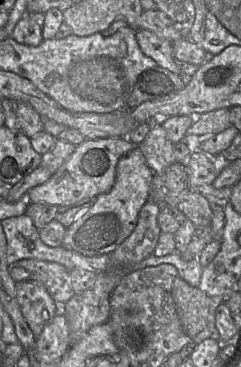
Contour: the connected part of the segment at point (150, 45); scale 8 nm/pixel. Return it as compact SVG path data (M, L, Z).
M146 29L136 30L136 38L142 52L153 59L159 67L177 75L181 74L177 66L178 60L173 55L172 44L168 40Z

